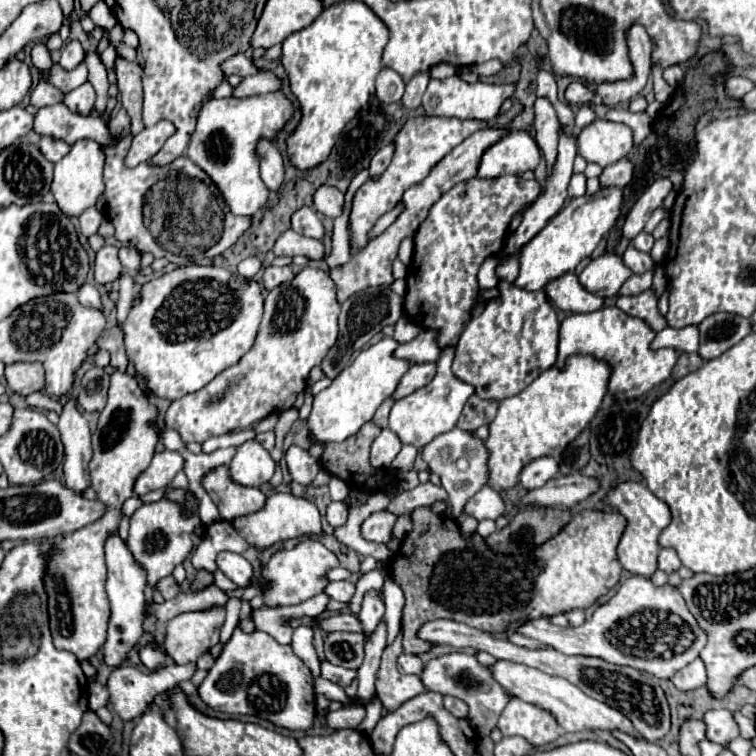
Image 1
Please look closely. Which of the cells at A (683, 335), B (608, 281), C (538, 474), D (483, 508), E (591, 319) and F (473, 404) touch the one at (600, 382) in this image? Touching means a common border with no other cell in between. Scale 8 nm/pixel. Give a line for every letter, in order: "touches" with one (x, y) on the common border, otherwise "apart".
A: apart
B: apart
C: touches (534, 459)
D: touches (494, 488)
E: touches (594, 357)
F: touches (495, 415)

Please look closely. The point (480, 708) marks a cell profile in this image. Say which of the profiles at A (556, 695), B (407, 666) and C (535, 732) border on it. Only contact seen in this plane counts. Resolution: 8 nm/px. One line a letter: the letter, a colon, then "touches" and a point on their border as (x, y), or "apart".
A: touches (497, 682)
B: touches (422, 667)
C: touches (502, 711)

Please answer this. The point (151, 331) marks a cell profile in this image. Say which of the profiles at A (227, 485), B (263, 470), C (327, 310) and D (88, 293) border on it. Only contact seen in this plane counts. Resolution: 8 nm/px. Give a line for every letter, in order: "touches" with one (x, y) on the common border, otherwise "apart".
A: apart
B: apart
C: touches (236, 362)
D: apart

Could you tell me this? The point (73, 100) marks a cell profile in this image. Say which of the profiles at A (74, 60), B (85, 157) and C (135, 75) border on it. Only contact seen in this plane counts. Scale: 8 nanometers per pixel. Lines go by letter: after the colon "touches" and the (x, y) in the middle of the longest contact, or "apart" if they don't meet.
A: apart
B: apart
C: apart

